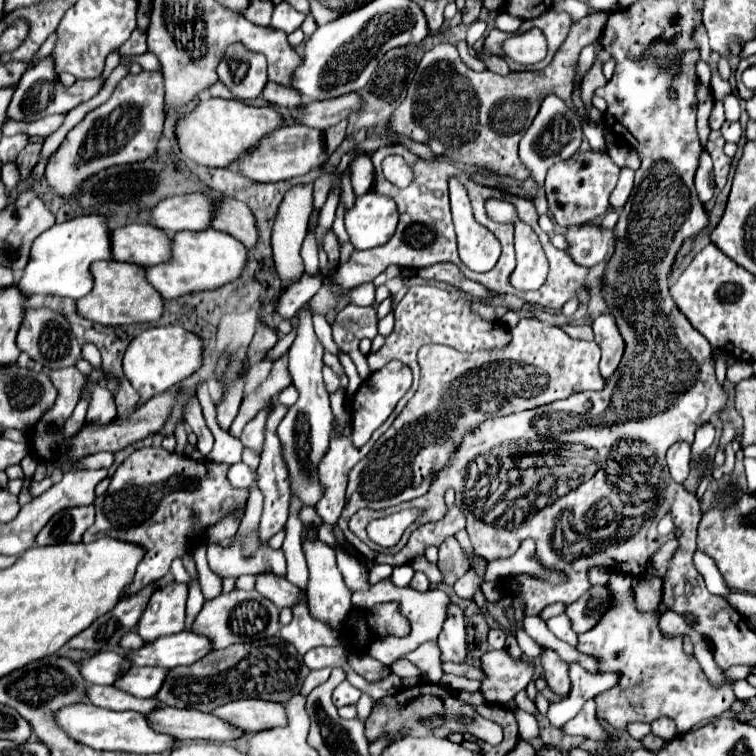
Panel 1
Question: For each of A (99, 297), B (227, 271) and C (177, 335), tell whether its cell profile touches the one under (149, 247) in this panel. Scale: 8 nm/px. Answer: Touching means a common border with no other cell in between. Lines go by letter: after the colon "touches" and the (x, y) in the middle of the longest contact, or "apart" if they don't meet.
A: touches (129, 262)
B: touches (166, 260)
C: apart

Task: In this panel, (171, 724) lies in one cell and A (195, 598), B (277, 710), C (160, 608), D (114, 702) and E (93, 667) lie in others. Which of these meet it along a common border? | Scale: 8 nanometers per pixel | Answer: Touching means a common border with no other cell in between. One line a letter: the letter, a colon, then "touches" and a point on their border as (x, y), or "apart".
A: apart
B: touches (227, 723)
C: apart
D: touches (153, 709)
E: apart

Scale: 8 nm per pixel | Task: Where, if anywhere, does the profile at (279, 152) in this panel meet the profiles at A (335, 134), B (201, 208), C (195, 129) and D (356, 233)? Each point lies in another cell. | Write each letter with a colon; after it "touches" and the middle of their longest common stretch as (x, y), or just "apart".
A: touches (324, 144)
B: apart
C: touches (255, 143)
D: apart

